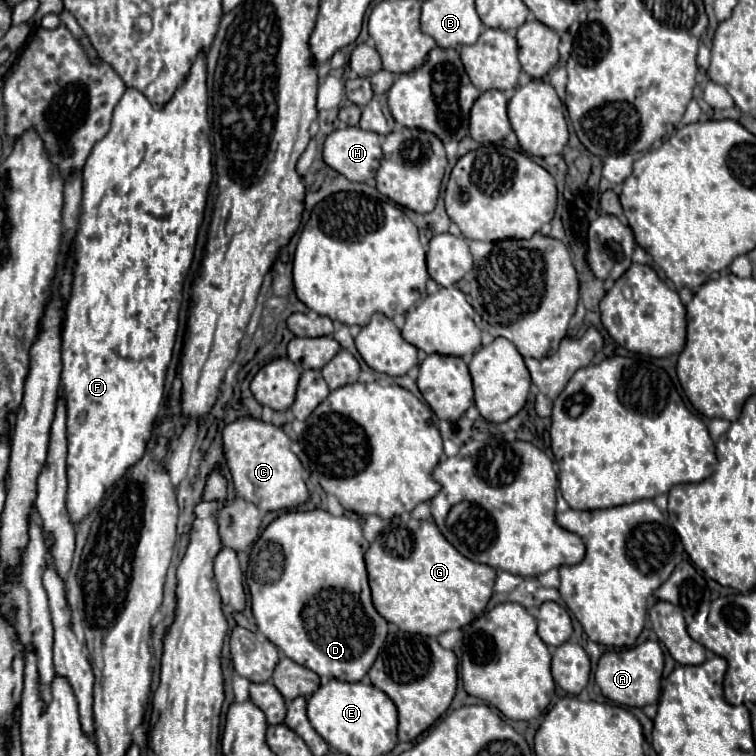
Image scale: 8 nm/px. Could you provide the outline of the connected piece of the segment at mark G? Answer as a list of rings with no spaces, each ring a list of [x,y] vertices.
[[[405,515],[401,517],[395,533],[397,533],[397,545],[393,549],[387,547],[387,537],[379,535],[377,541],[371,543],[369,551],[365,553],[371,597],[381,617],[385,617],[389,623],[395,623],[401,631],[437,637],[445,631],[465,627],[487,607],[497,577],[493,567],[463,557],[431,521],[417,521]]]

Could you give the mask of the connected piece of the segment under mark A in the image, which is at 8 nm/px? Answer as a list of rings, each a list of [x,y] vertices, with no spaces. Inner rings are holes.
[[[645,641],[631,649],[621,651],[607,651],[595,671],[595,683],[601,687],[603,695],[615,703],[627,707],[645,707],[659,701],[661,691],[661,675],[663,675],[663,649],[657,641]]]

